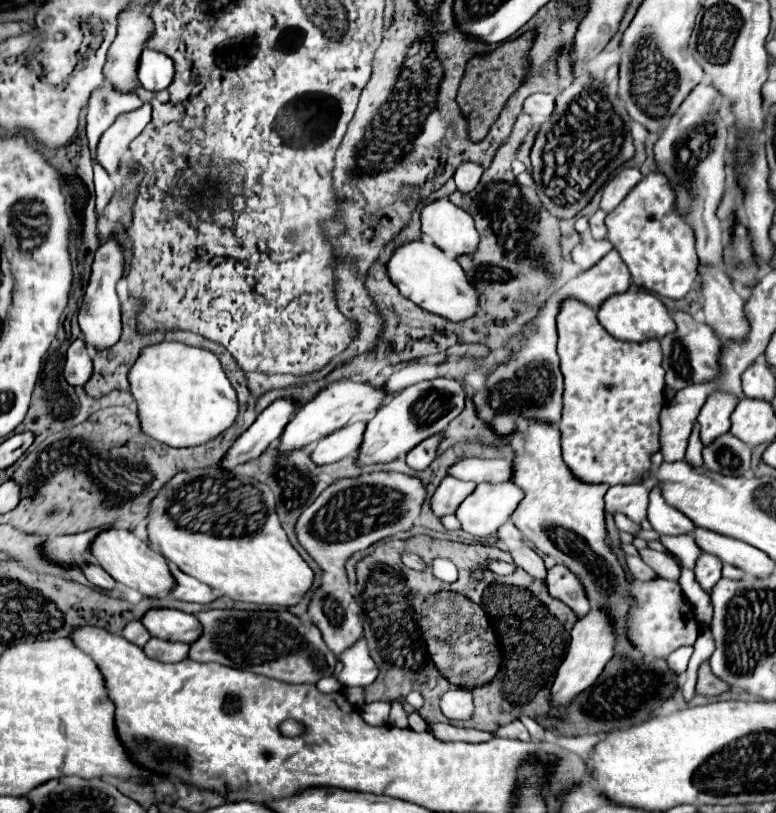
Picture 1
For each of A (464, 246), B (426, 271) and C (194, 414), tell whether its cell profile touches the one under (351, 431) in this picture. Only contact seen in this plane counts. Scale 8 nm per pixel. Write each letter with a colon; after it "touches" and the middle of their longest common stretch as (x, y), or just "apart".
A: apart
B: apart
C: apart

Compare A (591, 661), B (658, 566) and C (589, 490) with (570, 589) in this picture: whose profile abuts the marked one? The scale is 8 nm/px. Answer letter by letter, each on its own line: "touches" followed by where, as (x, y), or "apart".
A: touches (586, 613)
B: apart
C: touches (579, 579)

